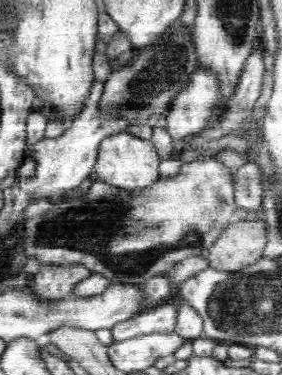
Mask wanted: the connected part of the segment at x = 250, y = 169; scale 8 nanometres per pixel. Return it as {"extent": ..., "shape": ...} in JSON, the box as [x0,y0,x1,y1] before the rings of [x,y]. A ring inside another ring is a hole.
{"extent":[233,162,263,212],"shape":[[[247,162],[233,176],[234,200],[239,208],[254,212],[263,206],[261,170],[255,162]]]}

